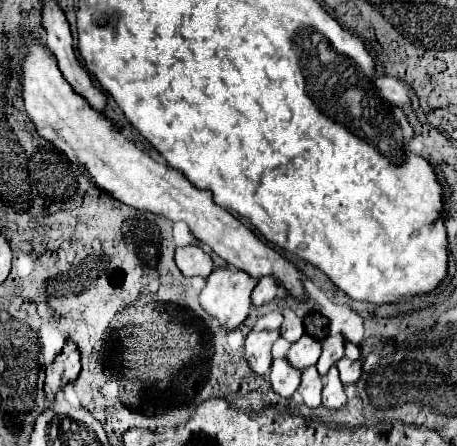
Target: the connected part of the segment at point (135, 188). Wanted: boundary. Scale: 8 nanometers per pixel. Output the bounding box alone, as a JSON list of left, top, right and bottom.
[23,41,309,299]

